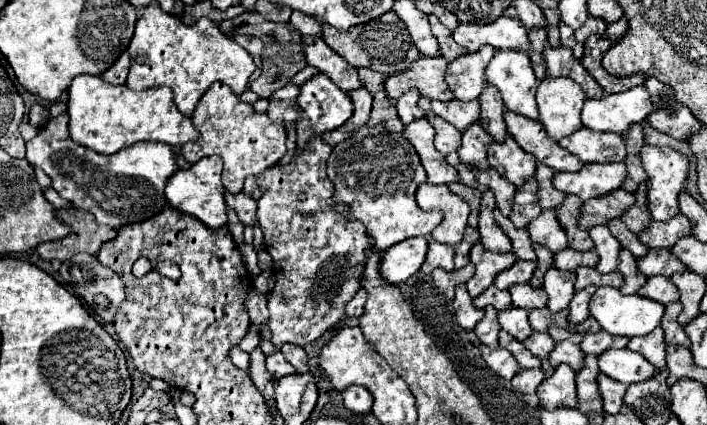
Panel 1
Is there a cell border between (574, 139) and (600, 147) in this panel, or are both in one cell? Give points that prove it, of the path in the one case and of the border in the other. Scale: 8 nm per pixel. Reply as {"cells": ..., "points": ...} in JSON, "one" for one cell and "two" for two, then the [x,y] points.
{"cells":"one","points":[[587,142]]}

